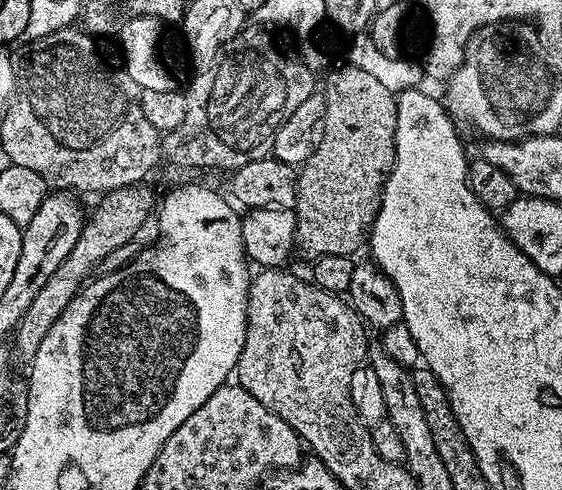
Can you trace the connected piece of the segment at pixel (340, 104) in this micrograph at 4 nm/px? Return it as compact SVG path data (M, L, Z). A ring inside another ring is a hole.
M347 62L341 63L342 66L334 69L333 67L326 75L324 88L322 88L323 102L326 106L323 114L322 133L319 135L318 146L312 156L304 162L299 169L297 180L297 204L294 207L294 215L297 220L297 236L295 245L297 251L308 257L308 260L319 258L322 255L348 255L356 254L356 250L365 243L367 234L373 229L375 218L379 212L379 204L382 202L383 188L390 178L391 170L395 164L395 132L396 132L396 112L398 111L397 97L395 93L381 85L380 81L365 73L359 67L355 67Z

